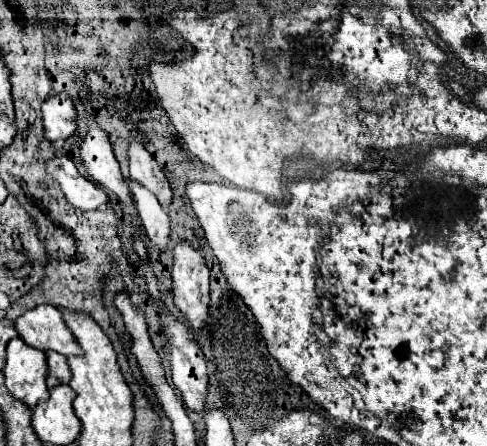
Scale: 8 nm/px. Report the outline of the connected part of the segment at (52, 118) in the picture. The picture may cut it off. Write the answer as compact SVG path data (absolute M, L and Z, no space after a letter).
M67 92L47 98L41 106L41 112L47 140L65 140L77 132L77 110Z

